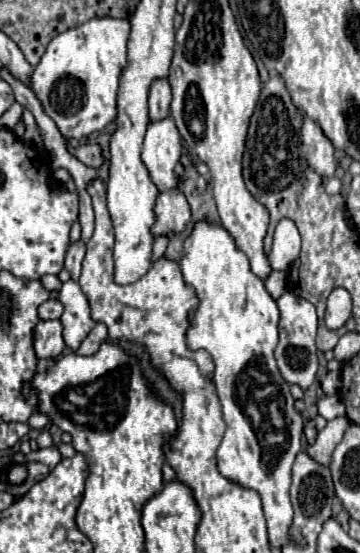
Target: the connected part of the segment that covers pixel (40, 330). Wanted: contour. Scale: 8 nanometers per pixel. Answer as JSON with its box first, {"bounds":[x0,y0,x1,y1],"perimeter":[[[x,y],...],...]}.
{"bounds":[34,319,64,359],"perimeter":[[[58,319],[40,321],[34,327],[34,349],[36,349],[36,357],[38,359],[58,357],[64,351],[62,323]]]}

